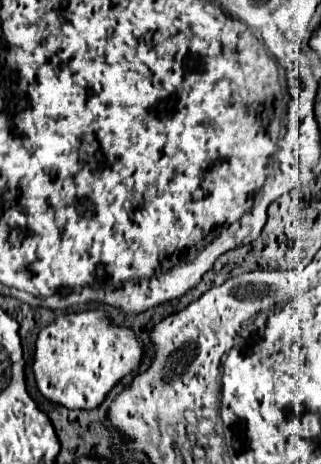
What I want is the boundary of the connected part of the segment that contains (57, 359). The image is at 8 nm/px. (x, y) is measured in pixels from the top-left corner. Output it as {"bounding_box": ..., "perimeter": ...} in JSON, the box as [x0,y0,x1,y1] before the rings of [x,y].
{"bounding_box":[34,310,144,410],"perimeter":[[[84,310],[58,316],[40,330],[34,354],[34,380],[44,398],[68,410],[98,408],[108,392],[142,364],[144,344],[136,332],[116,326],[100,310]]]}

